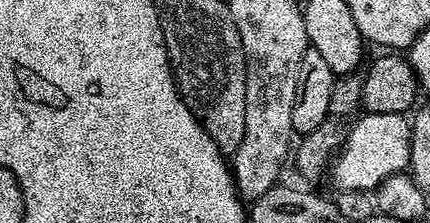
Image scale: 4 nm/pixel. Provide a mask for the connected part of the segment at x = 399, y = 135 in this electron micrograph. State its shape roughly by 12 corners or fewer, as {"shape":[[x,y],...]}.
{"shape":[[365,112],[331,166],[335,188],[405,172],[405,114]]}

